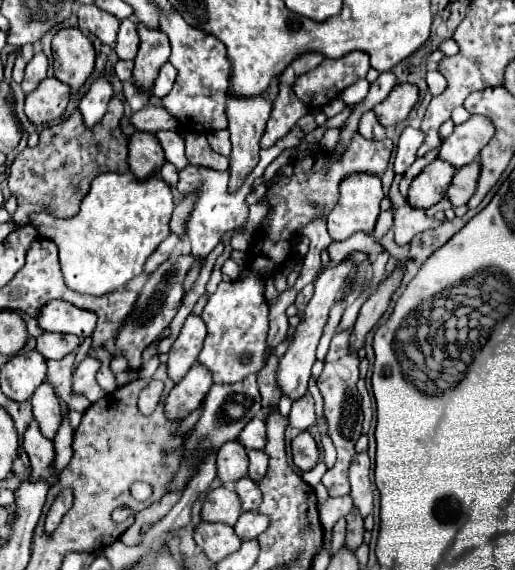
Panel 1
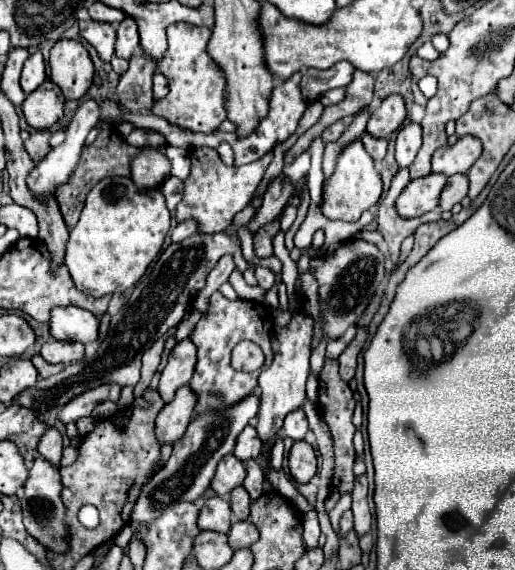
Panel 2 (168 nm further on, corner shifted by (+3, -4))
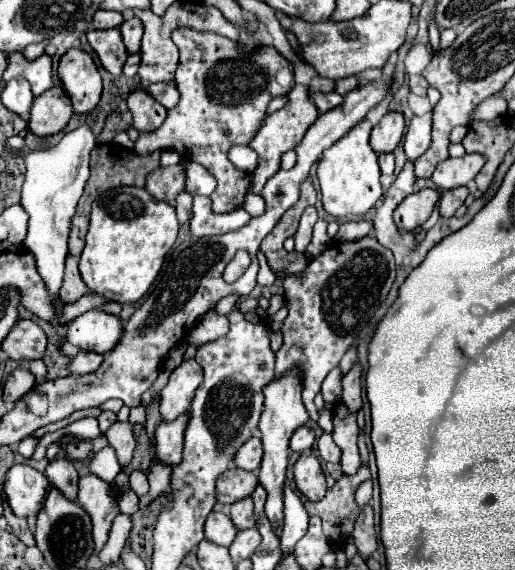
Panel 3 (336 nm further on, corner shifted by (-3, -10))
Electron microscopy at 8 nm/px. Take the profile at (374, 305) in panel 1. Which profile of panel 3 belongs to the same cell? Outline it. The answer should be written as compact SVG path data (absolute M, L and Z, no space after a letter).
M355 362L353 368L343 376L343 402L351 412L361 408L361 364Z

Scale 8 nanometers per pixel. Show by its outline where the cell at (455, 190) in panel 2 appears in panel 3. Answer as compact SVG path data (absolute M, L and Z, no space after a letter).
M459 186L453 190L445 190L441 200L439 200L439 212L443 218L451 218L455 214L455 210L465 202L465 198L469 196L469 188Z

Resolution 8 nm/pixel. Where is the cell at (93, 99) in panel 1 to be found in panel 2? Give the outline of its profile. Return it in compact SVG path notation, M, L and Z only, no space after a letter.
M85 100L79 106L79 110L75 112L73 120L69 122L69 126L65 130L65 142L59 144L59 146L55 146L55 148L51 148L51 152L39 164L35 164L35 168L29 172L29 176L27 176L27 188L29 188L29 192L33 194L35 200L43 200L47 194L55 194L55 190L69 180L69 176L73 174L73 170L77 166L77 160L81 158L81 150L85 146L85 138L87 138L89 130L97 122L99 122L99 106L97 106L97 102L95 100Z

